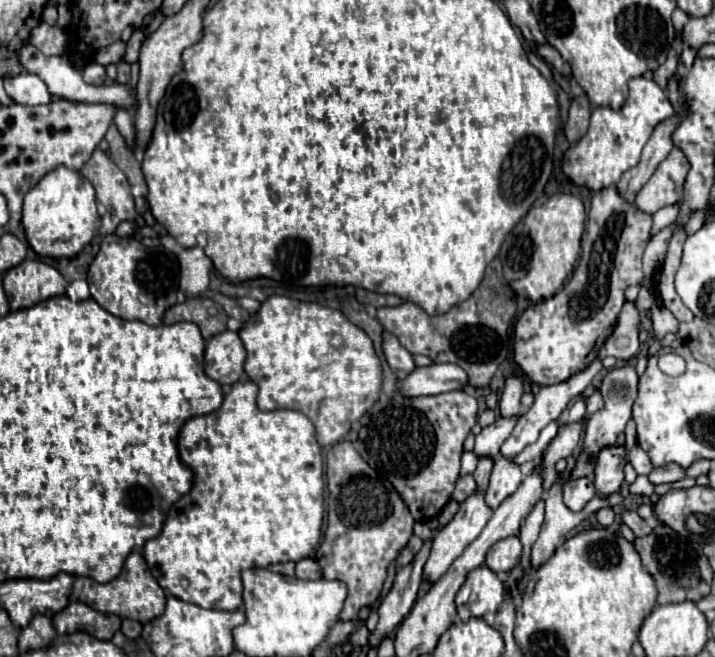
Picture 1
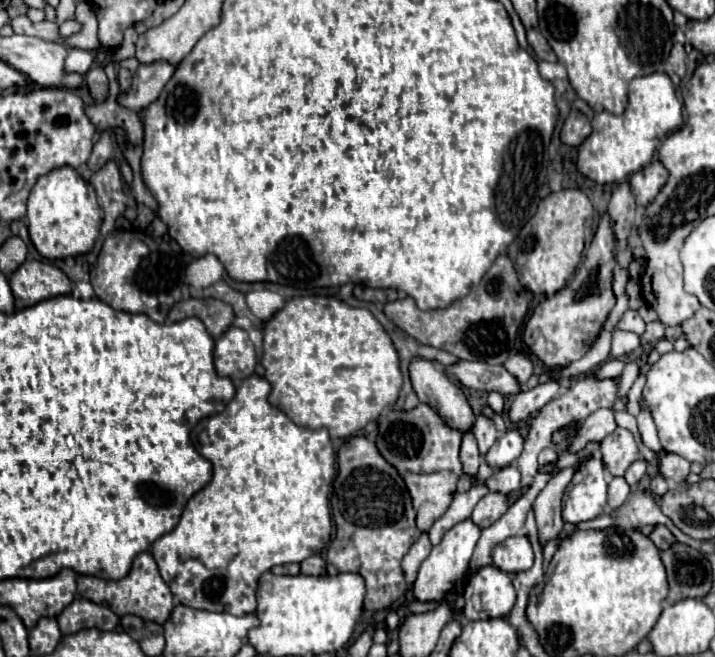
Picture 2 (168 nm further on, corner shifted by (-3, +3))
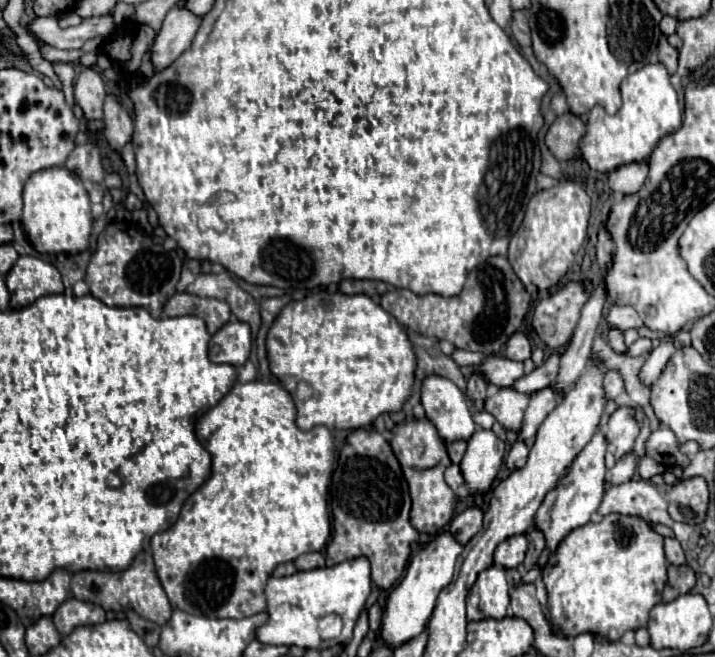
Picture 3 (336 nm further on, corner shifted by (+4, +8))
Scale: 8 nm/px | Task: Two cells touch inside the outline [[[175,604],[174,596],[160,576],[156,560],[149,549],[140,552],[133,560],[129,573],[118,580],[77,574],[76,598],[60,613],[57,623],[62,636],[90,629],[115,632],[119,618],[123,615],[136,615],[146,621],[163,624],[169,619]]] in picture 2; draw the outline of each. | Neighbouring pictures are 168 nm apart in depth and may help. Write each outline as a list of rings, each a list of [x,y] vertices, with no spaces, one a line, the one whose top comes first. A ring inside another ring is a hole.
[[[150,549],[140,552],[133,560],[129,573],[118,580],[104,580],[91,575],[77,574],[77,595],[93,603],[107,605],[119,618],[123,615],[136,615],[146,621],[159,624],[169,619],[176,604],[168,585],[160,576]]]
[[[76,595],[72,603],[57,617],[57,623],[62,636],[90,629],[115,632],[119,625],[119,616],[107,605],[93,603]]]

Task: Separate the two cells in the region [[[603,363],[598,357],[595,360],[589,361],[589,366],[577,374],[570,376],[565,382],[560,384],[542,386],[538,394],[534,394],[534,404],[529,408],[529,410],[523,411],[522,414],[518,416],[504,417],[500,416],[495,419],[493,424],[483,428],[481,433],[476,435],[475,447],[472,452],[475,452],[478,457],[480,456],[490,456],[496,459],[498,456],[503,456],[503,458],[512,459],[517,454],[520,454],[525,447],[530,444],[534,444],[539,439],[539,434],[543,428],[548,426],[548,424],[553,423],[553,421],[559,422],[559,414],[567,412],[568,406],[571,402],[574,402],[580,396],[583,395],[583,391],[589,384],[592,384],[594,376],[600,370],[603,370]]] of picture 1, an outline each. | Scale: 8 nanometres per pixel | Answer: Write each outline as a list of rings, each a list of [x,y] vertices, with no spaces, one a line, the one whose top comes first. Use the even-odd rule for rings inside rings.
[[[596,357],[595,360],[589,361],[589,366],[587,366],[585,370],[573,374],[573,376],[570,376],[565,382],[550,386],[542,386],[538,394],[534,394],[535,401],[533,406],[519,415],[519,420],[517,424],[515,424],[513,432],[511,432],[509,438],[505,440],[505,443],[503,443],[499,449],[499,456],[512,459],[517,456],[517,454],[520,454],[525,447],[534,444],[534,442],[539,439],[541,430],[548,426],[548,424],[553,423],[553,421],[559,422],[559,414],[561,414],[561,412],[563,412],[563,414],[567,412],[567,408],[571,402],[574,402],[583,395],[585,388],[587,388],[589,384],[592,384],[591,380],[593,380],[594,376],[597,375],[600,370],[603,370],[603,368],[602,360]]]
[[[519,415],[510,417],[500,416],[496,418],[493,424],[483,428],[481,433],[476,435],[475,447],[472,452],[475,452],[478,457],[490,456],[496,459],[499,456],[501,445],[509,438],[518,420]]]

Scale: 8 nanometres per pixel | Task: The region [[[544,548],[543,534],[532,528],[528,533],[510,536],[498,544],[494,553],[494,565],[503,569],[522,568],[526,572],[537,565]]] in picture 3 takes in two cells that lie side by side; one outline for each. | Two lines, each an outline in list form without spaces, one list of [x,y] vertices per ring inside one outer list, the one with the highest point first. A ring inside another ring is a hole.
[[[534,528],[530,529],[527,533],[528,537],[528,550],[522,562],[521,568],[523,572],[531,570],[533,566],[537,565],[537,560],[539,560],[540,554],[545,548],[544,536],[539,530]]]
[[[527,533],[510,536],[498,544],[494,553],[494,565],[503,569],[521,568],[528,550]]]

